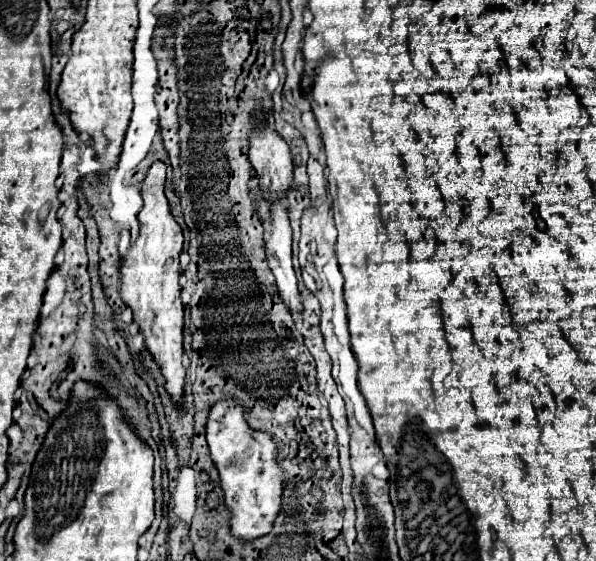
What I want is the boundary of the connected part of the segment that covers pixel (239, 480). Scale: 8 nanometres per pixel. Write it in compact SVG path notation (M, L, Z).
M223 399L209 411L207 443L221 475L225 503L231 509L231 533L245 541L269 533L277 513L281 511L283 489L283 473L275 463L277 447L273 445L273 439L247 425L243 409L235 399Z

